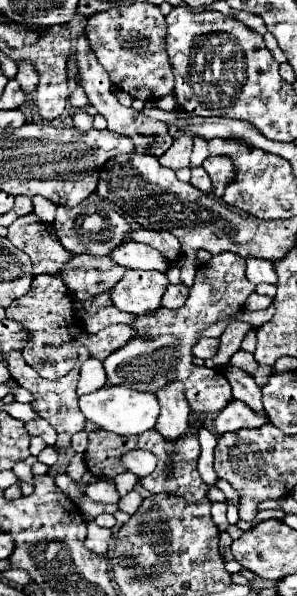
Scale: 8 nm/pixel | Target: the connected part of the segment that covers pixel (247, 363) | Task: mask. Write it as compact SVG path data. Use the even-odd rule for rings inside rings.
M238 349L238 351L230 357L228 365L230 365L230 367L238 367L238 369L246 371L248 375L254 375L254 373L258 371L258 367L260 367L258 361L254 359L254 355L252 355L250 351L244 351L244 349Z

